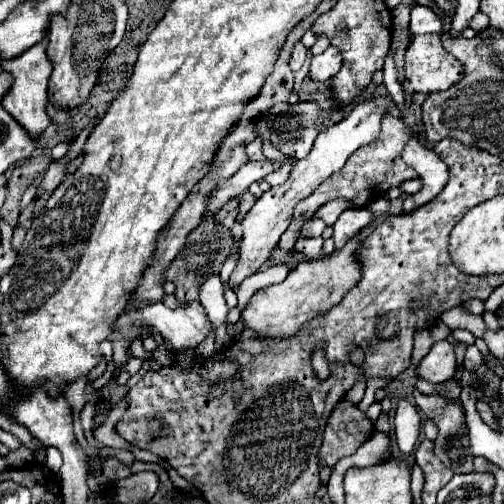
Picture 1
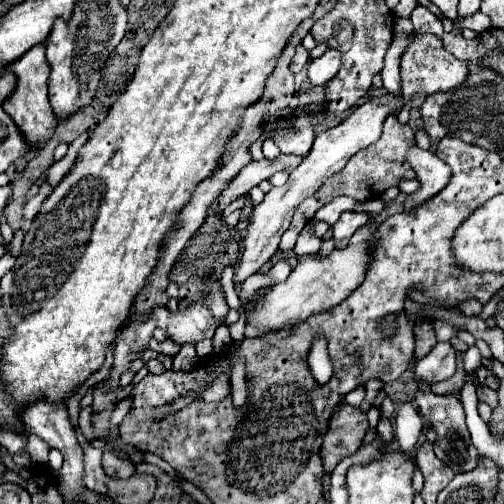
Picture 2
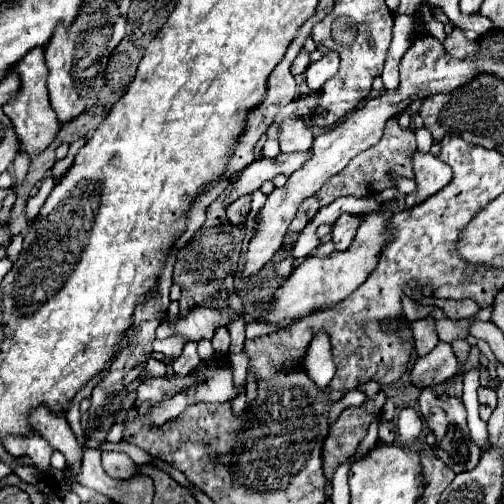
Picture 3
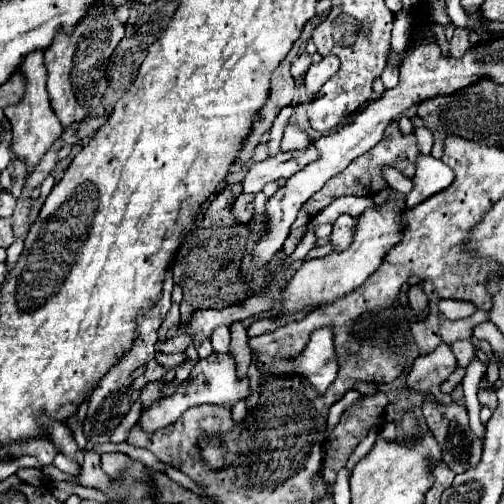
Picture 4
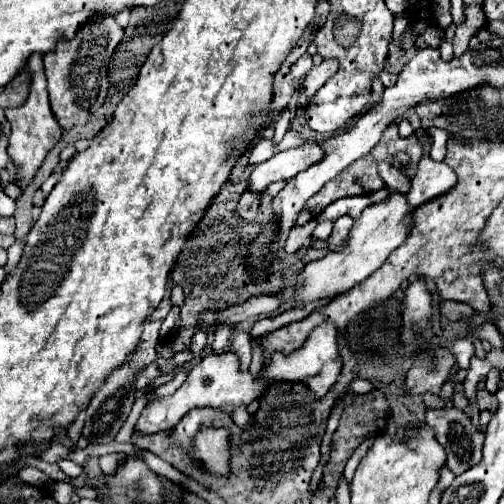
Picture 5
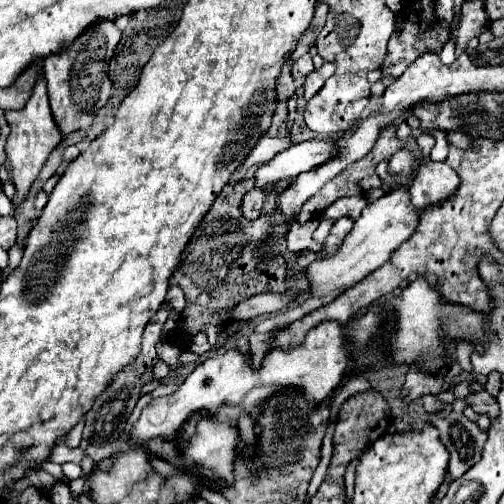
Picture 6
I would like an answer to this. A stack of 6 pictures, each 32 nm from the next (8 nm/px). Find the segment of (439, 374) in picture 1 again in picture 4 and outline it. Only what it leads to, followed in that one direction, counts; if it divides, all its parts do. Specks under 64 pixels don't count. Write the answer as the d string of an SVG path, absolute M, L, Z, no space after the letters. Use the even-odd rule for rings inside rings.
M440 344L434 352L418 356L408 372L408 388L416 392L438 394L440 384L456 370L456 358L448 344Z

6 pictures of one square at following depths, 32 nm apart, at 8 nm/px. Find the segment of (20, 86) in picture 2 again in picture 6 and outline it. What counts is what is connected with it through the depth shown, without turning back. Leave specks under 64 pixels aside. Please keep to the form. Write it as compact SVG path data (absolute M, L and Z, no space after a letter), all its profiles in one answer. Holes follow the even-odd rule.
M38 78L26 108L22 108L22 110L8 110L6 112L6 120L10 124L10 136L8 136L8 142L6 142L6 156L8 156L8 162L12 166L12 182L16 186L16 194L12 198L12 204L16 208L16 206L20 206L24 202L24 198L26 198L28 190L32 188L34 180L38 178L46 158L50 156L50 152L62 140L60 130L58 130L58 126L56 126L56 122L52 118L52 112L50 112L44 78Z

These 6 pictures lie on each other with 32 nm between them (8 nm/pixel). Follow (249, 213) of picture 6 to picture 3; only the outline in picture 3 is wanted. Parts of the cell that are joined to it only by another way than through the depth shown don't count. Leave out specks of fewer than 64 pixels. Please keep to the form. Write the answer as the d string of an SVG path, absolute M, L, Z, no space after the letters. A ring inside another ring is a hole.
M240 196L236 202L232 202L226 212L228 212L228 220L234 222L234 224L240 224L246 220L248 212L250 212L250 202L252 202L252 196Z

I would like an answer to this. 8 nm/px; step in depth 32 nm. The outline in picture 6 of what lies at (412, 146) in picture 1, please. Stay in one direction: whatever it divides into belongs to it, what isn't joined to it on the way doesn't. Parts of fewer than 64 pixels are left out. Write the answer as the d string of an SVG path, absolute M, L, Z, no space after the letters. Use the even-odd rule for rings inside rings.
M428 160L424 164L412 184L412 204L416 208L430 208L438 202L446 202L450 196L456 194L456 188L460 186L460 176L448 162L434 162Z

